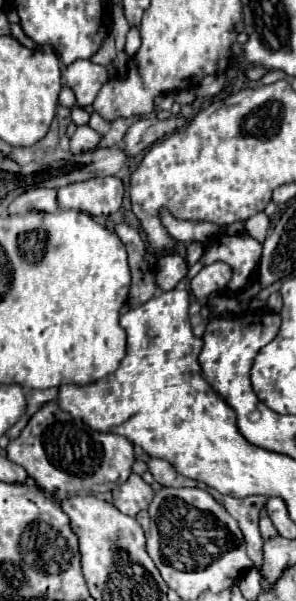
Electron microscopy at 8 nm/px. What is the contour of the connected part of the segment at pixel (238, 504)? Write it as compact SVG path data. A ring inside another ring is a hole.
M205 486L205 490L221 504L225 510L239 522L239 528L245 536L247 542L247 554L253 560L253 566L259 571L263 564L263 544L257 522L260 519L261 508L265 506L265 496L247 496L247 498L233 498L233 496L223 496L217 490Z

